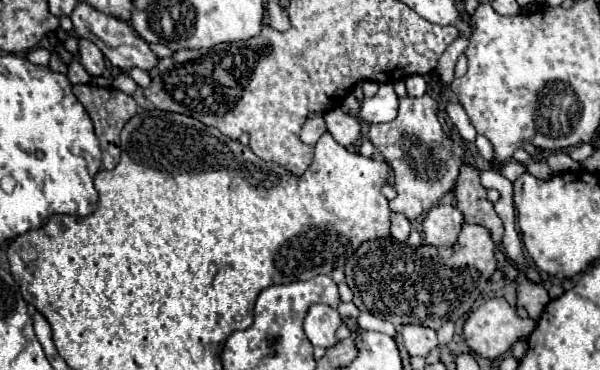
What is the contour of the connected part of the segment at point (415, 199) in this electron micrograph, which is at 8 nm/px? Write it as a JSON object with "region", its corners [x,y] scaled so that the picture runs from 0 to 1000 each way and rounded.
{"region":[[[717,254],[703,265],[667,265],[663,314],[643,335],[620,335],[613,373],[657,459],[663,530],[650,546],[650,568],[670,573],[680,595],[690,595],[753,514],[773,411],[737,357],[727,319],[727,276]]]}

